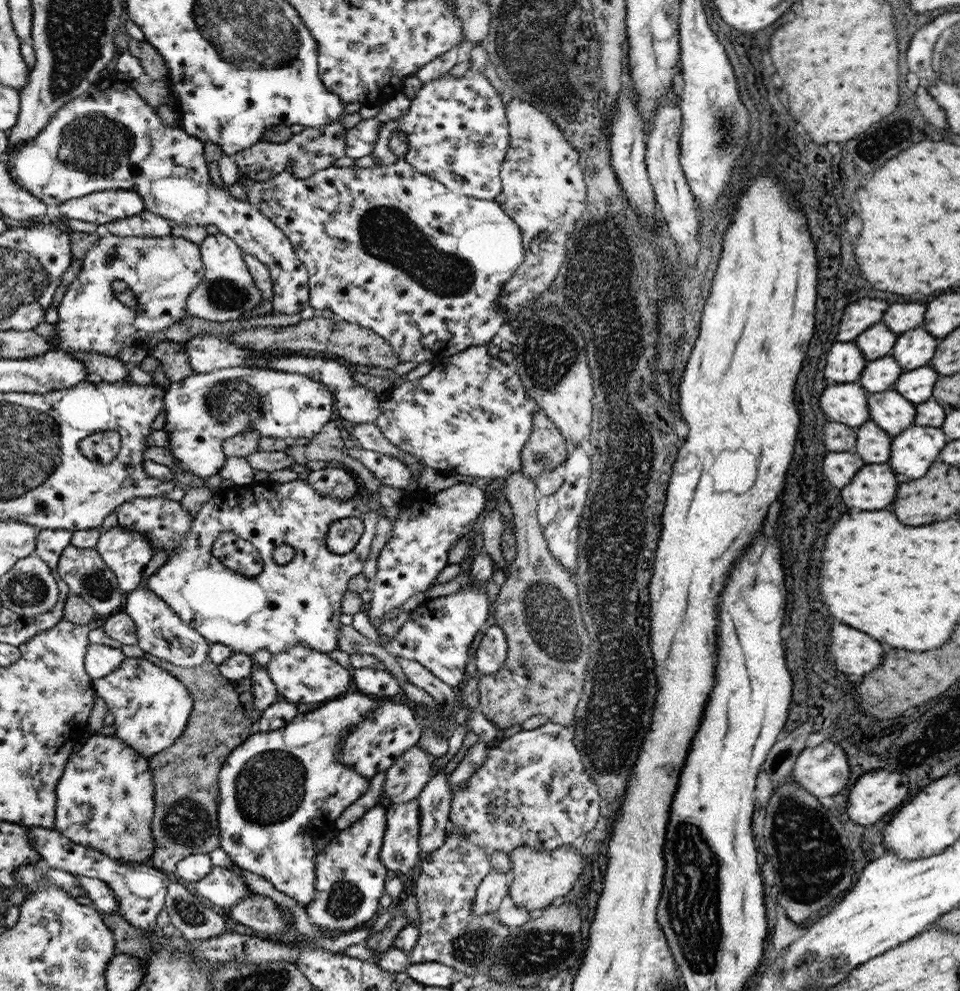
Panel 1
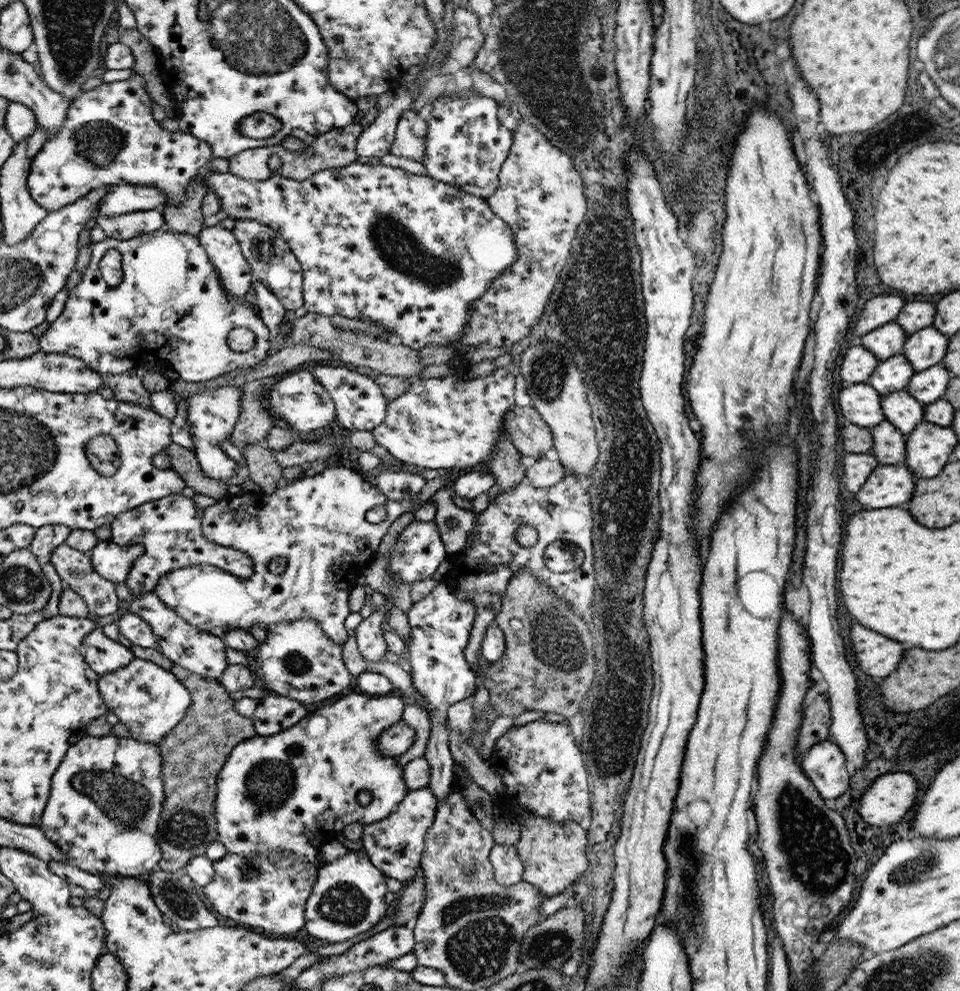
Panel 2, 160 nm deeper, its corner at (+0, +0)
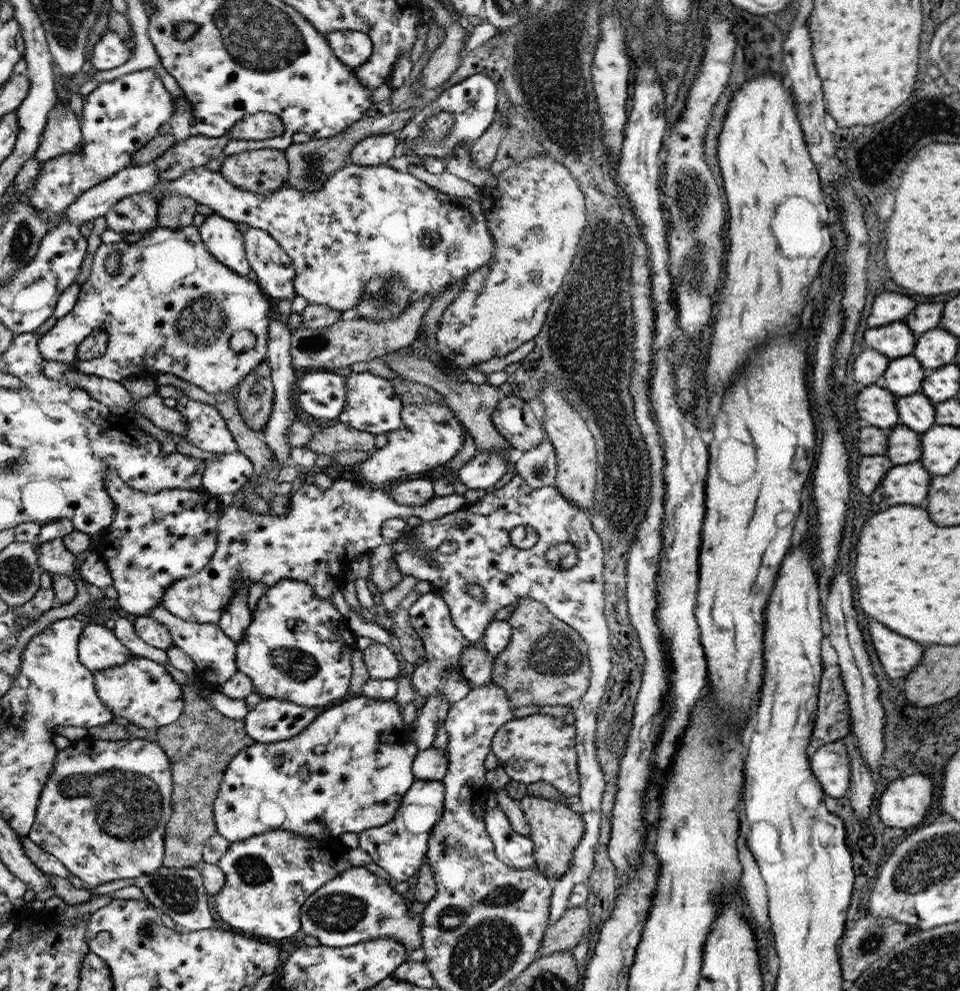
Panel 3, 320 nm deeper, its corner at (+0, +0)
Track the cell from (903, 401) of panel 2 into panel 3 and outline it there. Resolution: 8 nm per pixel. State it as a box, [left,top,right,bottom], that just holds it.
[896,392,935,433]

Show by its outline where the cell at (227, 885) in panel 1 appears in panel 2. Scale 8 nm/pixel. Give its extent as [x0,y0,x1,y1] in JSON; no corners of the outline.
[204,853,326,936]

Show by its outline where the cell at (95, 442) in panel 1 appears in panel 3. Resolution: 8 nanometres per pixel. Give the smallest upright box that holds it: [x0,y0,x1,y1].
[100,469,223,616]

